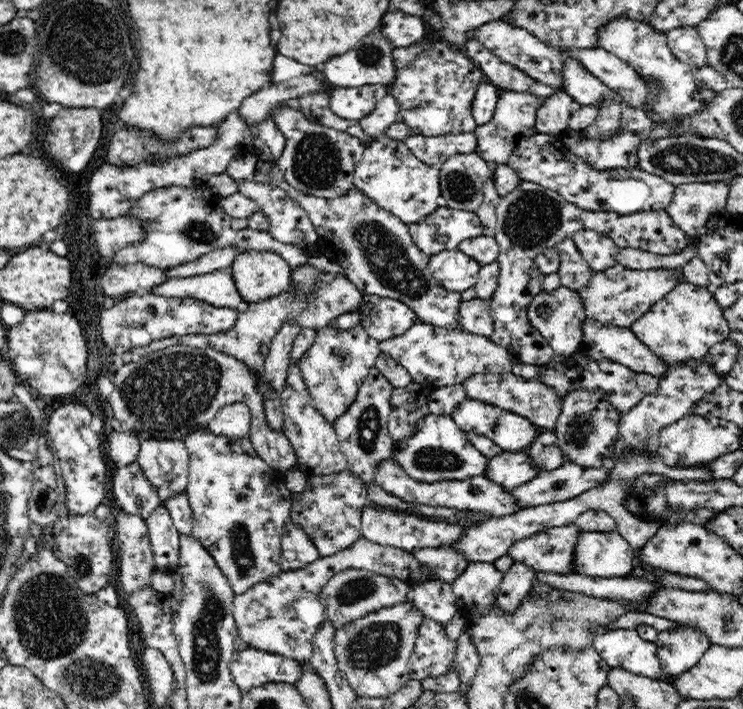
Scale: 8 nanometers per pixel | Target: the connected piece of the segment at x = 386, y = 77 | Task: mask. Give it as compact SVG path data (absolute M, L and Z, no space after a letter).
M376 29L370 35L362 37L362 40L359 40L354 48L321 64L320 70L330 88L358 88L366 85L388 87L396 80L397 67L396 61L394 61L394 44L384 31Z

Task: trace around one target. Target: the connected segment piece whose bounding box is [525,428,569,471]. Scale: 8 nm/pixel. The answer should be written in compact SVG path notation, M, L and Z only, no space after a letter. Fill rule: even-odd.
M553 428L543 432L540 431L534 442L526 448L525 453L537 468L544 471L558 468L569 462L567 456L562 454L559 444L556 444L556 435Z

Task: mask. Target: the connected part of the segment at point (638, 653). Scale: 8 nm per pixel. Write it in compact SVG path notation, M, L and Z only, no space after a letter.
M635 629L604 632L594 638L592 646L612 668L622 667L654 680L663 678L655 642L642 640Z

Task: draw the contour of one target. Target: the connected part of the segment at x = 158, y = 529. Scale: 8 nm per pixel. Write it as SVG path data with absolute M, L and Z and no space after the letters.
M162 504L145 521L149 528L155 571L170 573L177 568L181 534L174 526L169 510Z

